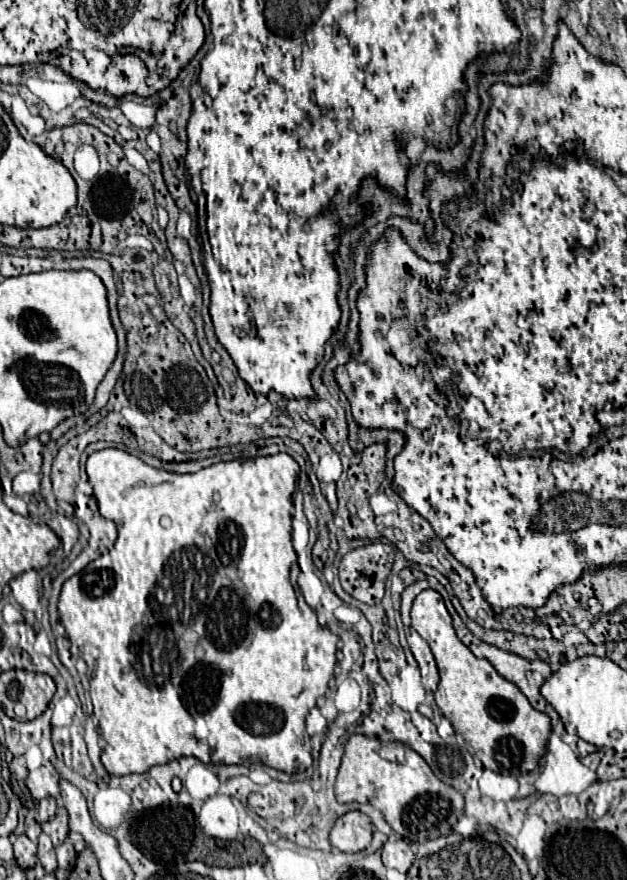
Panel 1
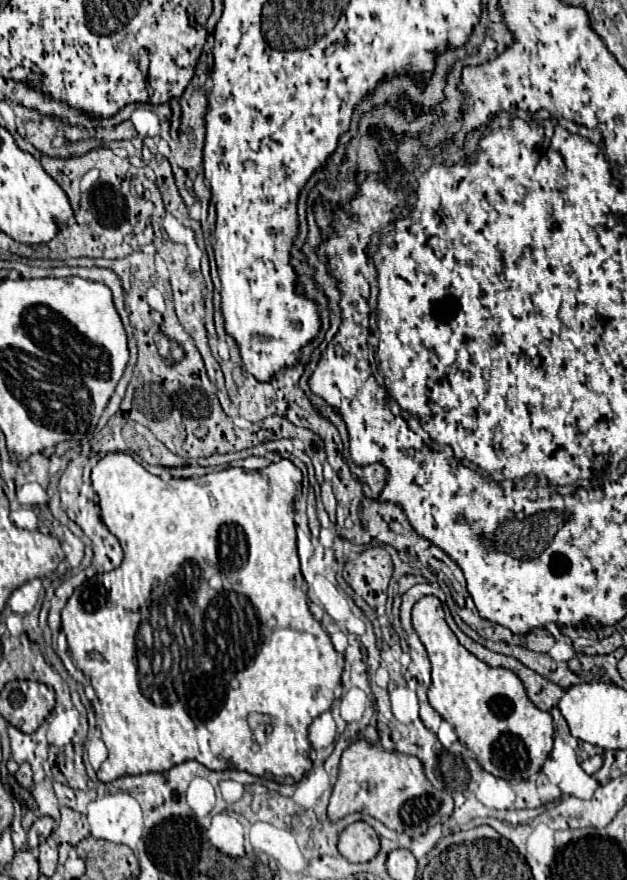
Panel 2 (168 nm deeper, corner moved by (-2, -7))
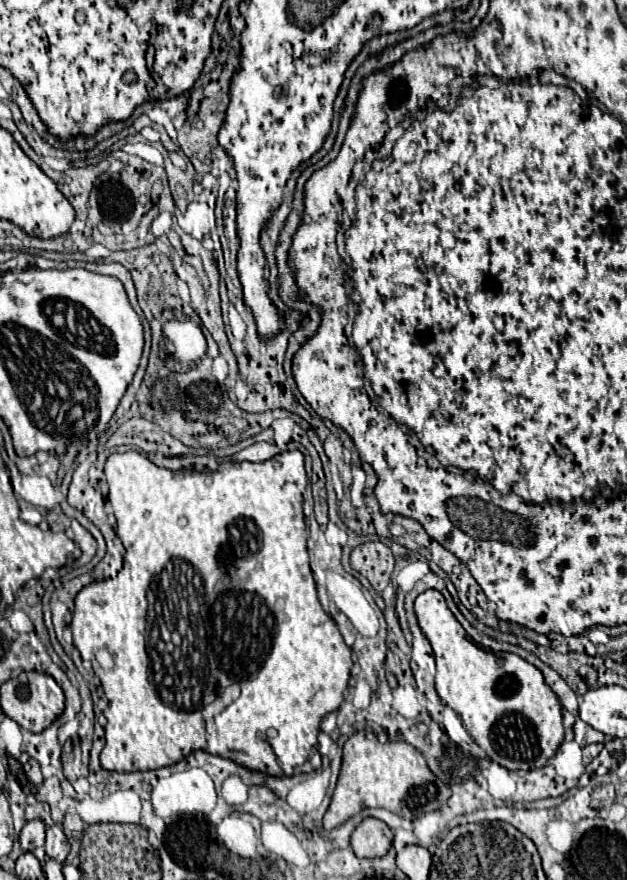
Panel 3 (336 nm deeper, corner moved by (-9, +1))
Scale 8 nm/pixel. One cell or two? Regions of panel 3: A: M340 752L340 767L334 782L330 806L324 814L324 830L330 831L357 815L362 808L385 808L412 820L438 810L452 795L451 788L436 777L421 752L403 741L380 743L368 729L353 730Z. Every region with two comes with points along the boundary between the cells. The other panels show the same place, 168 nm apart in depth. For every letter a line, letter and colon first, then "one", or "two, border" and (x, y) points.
A: one

